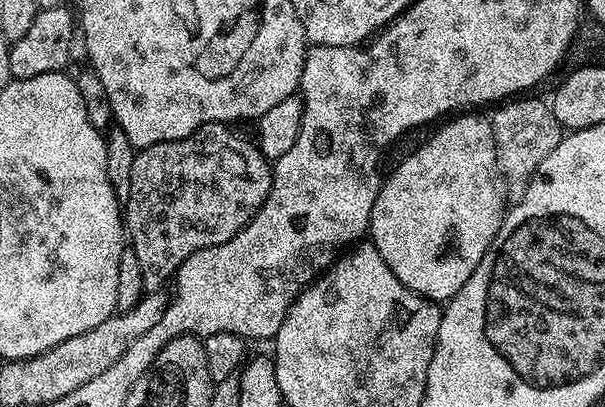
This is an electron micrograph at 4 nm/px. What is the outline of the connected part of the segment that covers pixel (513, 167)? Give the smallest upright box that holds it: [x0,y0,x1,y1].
[489,95,564,203]

